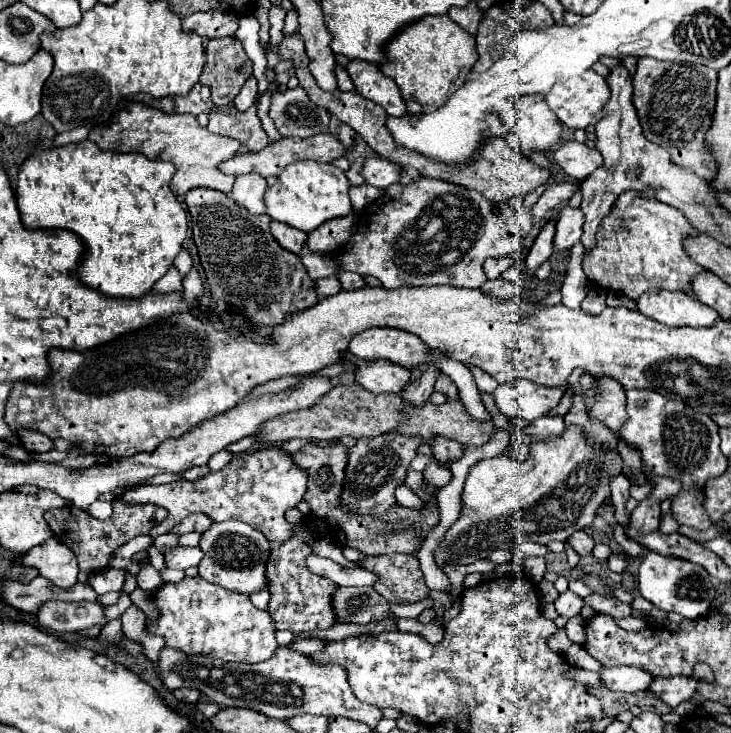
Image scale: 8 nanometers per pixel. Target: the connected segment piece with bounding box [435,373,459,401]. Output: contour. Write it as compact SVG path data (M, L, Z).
M439 373L437 381L435 381L435 391L441 391L445 393L449 399L457 401L459 399L459 391L457 391L457 385L453 385L453 381L445 375L445 373Z

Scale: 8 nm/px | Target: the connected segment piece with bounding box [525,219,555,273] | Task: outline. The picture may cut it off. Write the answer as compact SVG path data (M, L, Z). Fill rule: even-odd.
M551 219L543 225L543 229L539 231L533 247L529 249L525 264L531 273L535 273L535 269L541 265L541 261L551 257L551 253L553 253L553 235L555 235L555 219Z

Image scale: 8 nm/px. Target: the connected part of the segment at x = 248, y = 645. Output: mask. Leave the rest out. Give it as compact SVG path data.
M185 577L179 583L163 583L157 589L157 595L151 597L159 617L147 627L149 633L161 635L167 647L179 649L187 655L209 655L219 657L221 661L237 661L237 663L259 663L269 659L279 647L275 641L275 623L267 611L257 609L247 593L233 593L221 585L213 585L201 577Z

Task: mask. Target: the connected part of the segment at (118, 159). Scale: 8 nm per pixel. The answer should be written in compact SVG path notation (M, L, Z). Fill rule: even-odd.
M85 139L81 143L69 143L63 147L49 147L49 149L37 149L33 155L29 155L21 167L17 177L17 205L21 211L21 221L27 229L67 229L77 233L85 243L85 261L79 267L79 277L85 285L101 291L107 297L125 297L125 299L137 299L151 291L151 287L167 273L167 269L173 265L173 259L181 251L181 245L185 241L187 233L187 213L181 207L181 203L175 199L175 195L169 189L169 183L175 175L177 167L173 163L165 161L151 161L141 153L115 153L115 151L103 151L93 141Z

